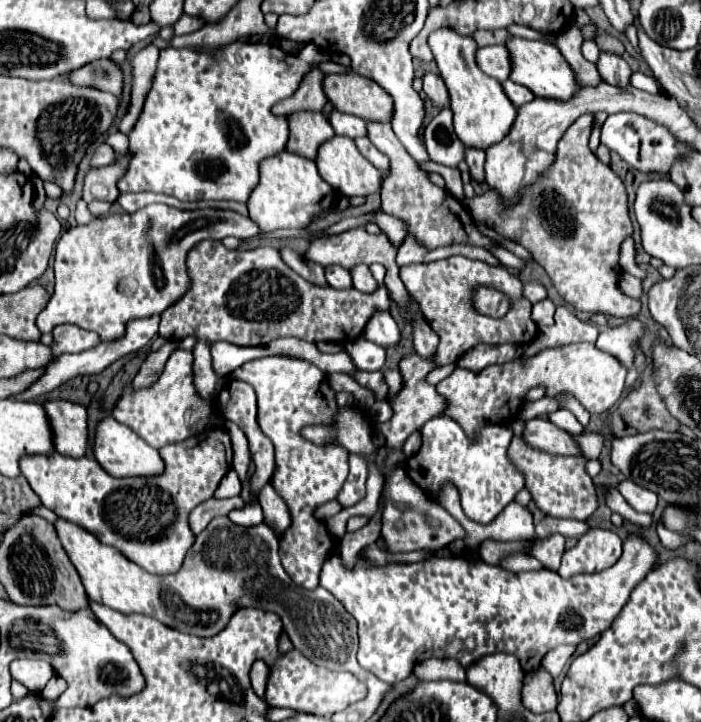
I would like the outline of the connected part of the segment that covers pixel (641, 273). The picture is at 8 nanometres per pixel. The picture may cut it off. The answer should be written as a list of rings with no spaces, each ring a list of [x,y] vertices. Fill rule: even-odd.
[[[628,237],[620,247],[620,267],[622,267],[622,271],[626,271],[642,281],[646,279],[646,271],[640,269],[640,265],[636,263],[636,245],[634,245],[632,237]]]

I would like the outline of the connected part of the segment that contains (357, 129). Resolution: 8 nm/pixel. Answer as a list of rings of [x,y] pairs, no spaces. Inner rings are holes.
[[[334,111],[334,115],[330,115],[328,121],[332,123],[336,135],[344,135],[344,137],[350,137],[350,139],[366,137],[366,123],[360,117]]]

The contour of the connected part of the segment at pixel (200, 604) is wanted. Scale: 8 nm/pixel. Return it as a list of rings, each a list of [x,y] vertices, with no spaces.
[[[228,517],[212,519],[212,523],[208,523],[208,527],[196,537],[180,571],[174,575],[166,575],[166,577],[164,575],[150,575],[148,571],[144,571],[136,563],[124,559],[116,549],[102,545],[92,533],[84,531],[82,527],[78,527],[70,521],[58,519],[56,531],[58,531],[58,537],[60,537],[70,561],[74,563],[74,567],[80,573],[80,579],[86,587],[88,597],[114,609],[114,611],[128,611],[128,613],[140,613],[146,617],[154,617],[172,629],[178,629],[182,633],[190,633],[196,637],[218,635],[218,631],[222,631],[230,623],[232,615],[242,607],[274,611],[282,617],[286,635],[290,637],[292,645],[300,653],[304,653],[312,663],[322,665],[326,669],[350,671],[354,675],[360,675],[358,679],[362,679],[362,681],[366,681],[366,675],[370,675],[356,661],[358,623],[354,621],[354,617],[324,587],[316,587],[314,591],[306,591],[306,589],[298,587],[288,577],[288,573],[280,565],[280,557],[276,551],[276,533],[268,525],[242,527],[242,525],[234,525]]]

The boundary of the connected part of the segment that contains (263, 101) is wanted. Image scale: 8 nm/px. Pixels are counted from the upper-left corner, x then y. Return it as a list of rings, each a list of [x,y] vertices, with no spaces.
[[[258,41],[230,43],[216,55],[194,49],[162,49],[154,87],[150,97],[146,97],[134,131],[128,135],[130,153],[134,157],[128,173],[118,181],[120,193],[154,191],[172,195],[180,201],[228,199],[248,203],[248,197],[260,179],[260,163],[286,149],[290,133],[288,115],[274,115],[272,107],[294,95],[304,75],[318,69],[322,61],[330,61],[330,55],[314,43],[308,43],[298,55]]]

